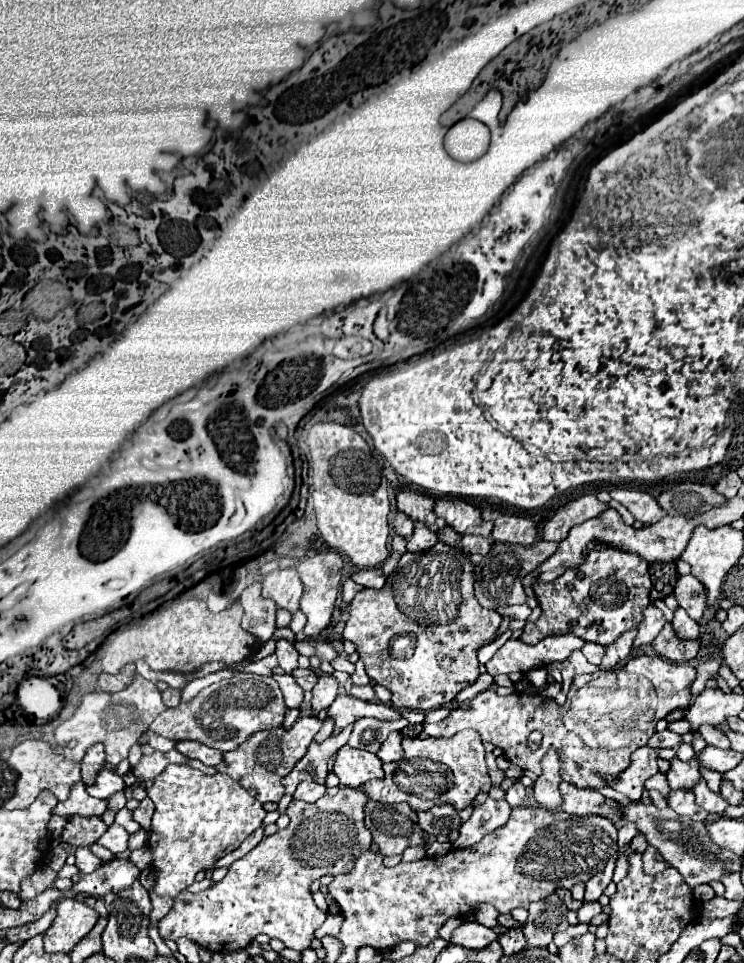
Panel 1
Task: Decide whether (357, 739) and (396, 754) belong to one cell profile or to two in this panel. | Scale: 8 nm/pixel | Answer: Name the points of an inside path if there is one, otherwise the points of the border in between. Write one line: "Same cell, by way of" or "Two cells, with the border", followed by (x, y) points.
Two cells, with the border (377, 753), (379, 752), (379, 749), (382, 747), (382, 744), (386, 741), (386, 738), (388, 738), (388, 736), (390, 735), (390, 732), (400, 731)

